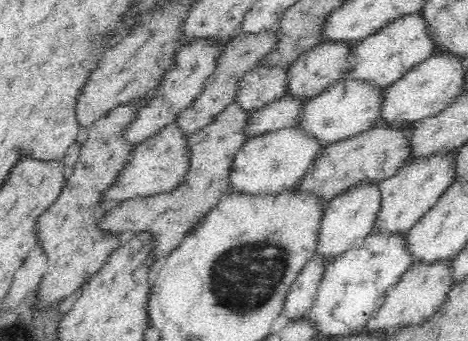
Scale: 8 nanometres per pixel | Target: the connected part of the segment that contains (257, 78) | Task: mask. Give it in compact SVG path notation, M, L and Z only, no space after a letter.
M256 66L237 82L233 102L244 112L251 112L285 96L286 68Z

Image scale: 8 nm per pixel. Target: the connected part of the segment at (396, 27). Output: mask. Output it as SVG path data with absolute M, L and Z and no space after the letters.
M420 13L405 14L391 20L374 34L351 44L349 53L352 55L352 68L344 71L340 79L359 80L382 89L434 55L433 42L429 40L427 26Z

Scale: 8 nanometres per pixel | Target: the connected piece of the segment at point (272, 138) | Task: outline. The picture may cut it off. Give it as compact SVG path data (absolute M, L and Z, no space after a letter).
M290 127L274 132L250 138L236 151L232 158L228 173L228 190L229 192L239 192L240 194L250 195L278 195L286 190L292 190L297 184L299 178L303 178L303 174L310 168L313 158L320 154L323 146L301 134L295 127Z

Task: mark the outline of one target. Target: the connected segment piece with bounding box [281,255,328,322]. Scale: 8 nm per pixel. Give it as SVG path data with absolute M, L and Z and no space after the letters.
M312 256L310 260L303 266L303 269L298 273L298 276L294 279L294 282L288 287L288 292L284 297L282 303L282 316L289 322L294 322L294 320L300 320L303 318L309 308L312 306L313 298L315 297L317 286L319 285L319 280L324 274L324 267L326 266L328 260L324 258L319 258L319 256Z

